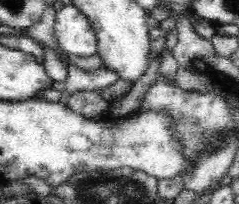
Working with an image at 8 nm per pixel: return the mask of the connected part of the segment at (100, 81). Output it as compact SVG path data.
M58 49L57 52L65 62L68 73L64 81L66 82L66 89L62 92L64 99L76 90L99 91L119 79L116 72L107 70L104 67L98 67L94 70L86 71L86 69L76 66L76 63L72 61L72 56L66 51Z

